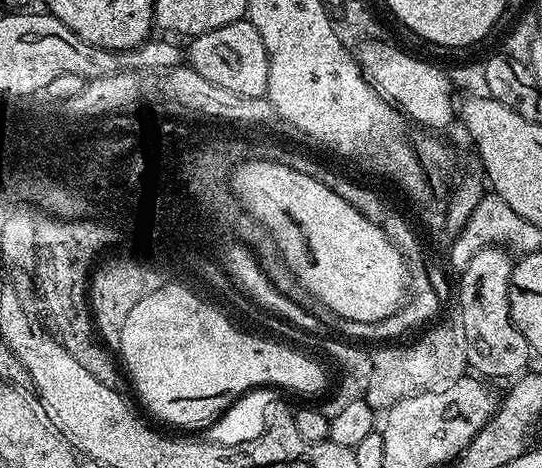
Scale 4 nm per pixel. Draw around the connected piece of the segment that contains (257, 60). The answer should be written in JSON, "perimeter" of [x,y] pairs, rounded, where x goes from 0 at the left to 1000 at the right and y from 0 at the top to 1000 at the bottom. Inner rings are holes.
{"perimeter":[[[450,38],[423,47],[400,64],[386,64],[358,79],[351,94],[352,105],[347,100],[341,111],[351,145],[395,184],[408,184],[452,205],[482,205],[491,199],[496,124],[489,90],[482,90],[482,73],[474,73],[474,56],[467,56],[461,43]]]}

